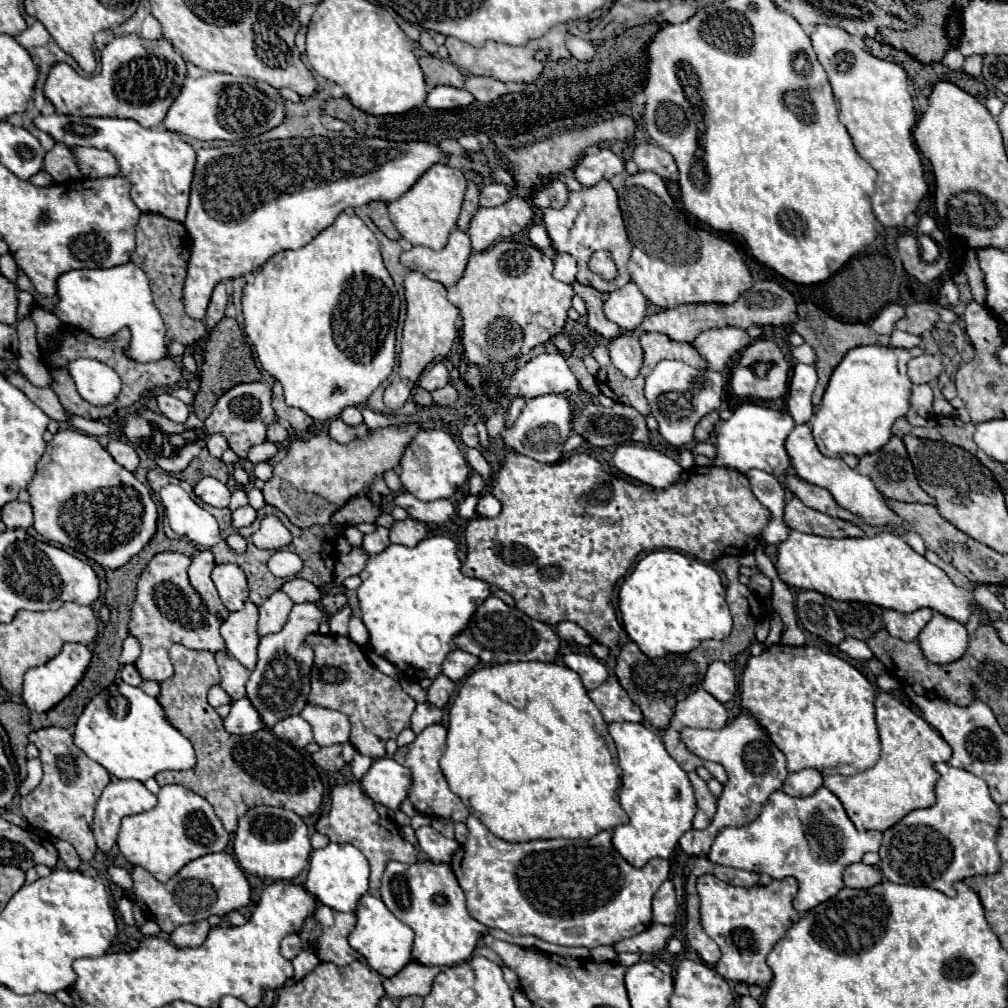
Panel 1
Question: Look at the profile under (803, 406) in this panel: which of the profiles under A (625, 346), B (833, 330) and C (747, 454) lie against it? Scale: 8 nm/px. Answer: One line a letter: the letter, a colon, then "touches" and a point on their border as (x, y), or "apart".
A: apart
B: touches (815, 387)
C: touches (791, 416)

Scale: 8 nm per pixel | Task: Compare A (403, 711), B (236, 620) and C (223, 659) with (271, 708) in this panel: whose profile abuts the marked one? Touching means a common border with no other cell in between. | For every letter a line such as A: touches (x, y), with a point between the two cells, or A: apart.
A: touches (312, 662)
B: touches (256, 655)
C: touches (245, 684)

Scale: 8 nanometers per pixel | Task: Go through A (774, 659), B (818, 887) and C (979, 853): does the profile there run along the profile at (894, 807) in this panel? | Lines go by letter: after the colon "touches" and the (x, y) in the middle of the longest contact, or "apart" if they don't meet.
A: touches (879, 746)
B: touches (847, 813)
C: touches (926, 806)

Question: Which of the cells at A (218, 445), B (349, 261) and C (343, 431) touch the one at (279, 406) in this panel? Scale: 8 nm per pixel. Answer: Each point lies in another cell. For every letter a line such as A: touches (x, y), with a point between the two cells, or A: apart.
A: apart
B: touches (293, 406)
C: apart

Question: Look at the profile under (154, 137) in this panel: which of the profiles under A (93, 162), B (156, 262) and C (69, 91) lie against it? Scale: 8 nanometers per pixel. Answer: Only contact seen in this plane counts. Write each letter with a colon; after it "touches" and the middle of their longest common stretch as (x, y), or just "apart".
A: touches (105, 150)
B: touches (163, 216)
C: touches (108, 117)

